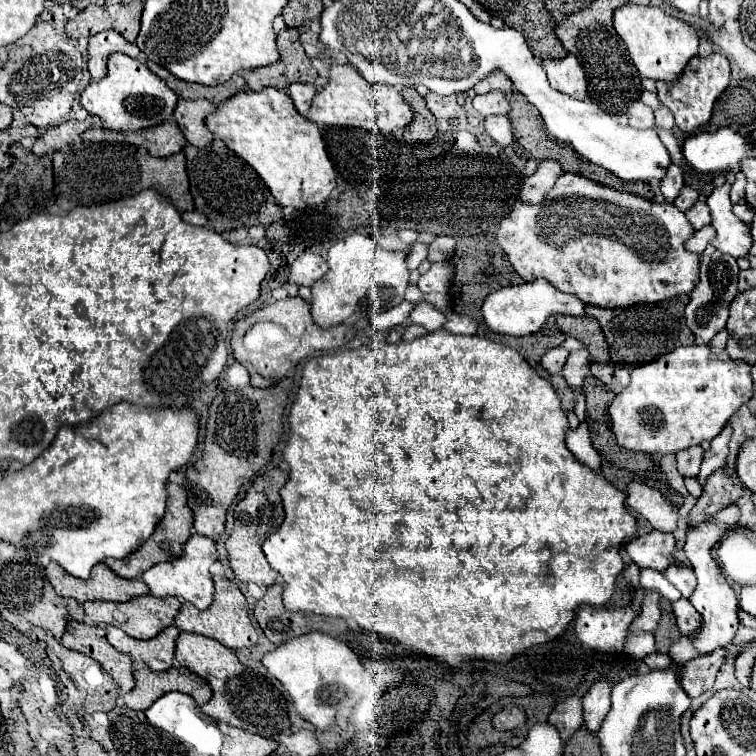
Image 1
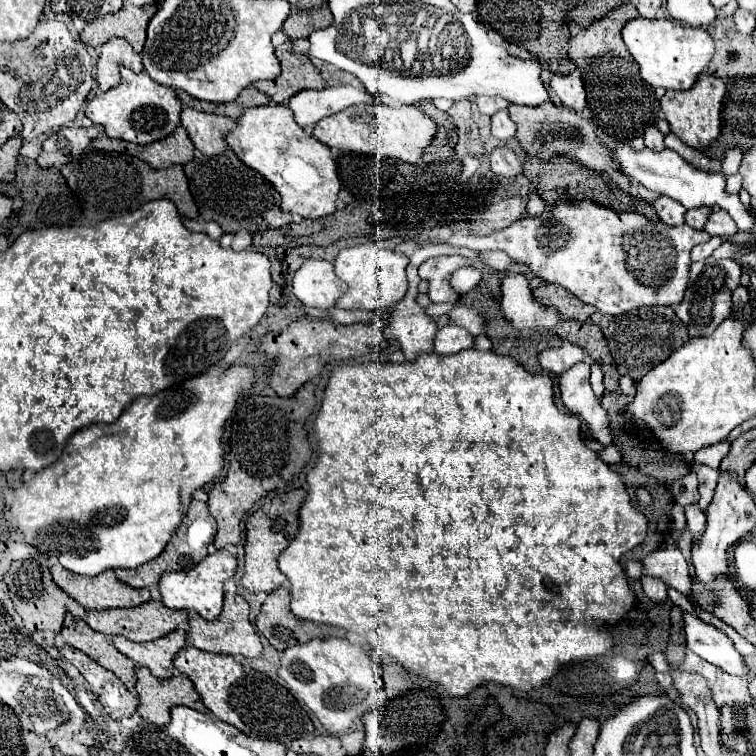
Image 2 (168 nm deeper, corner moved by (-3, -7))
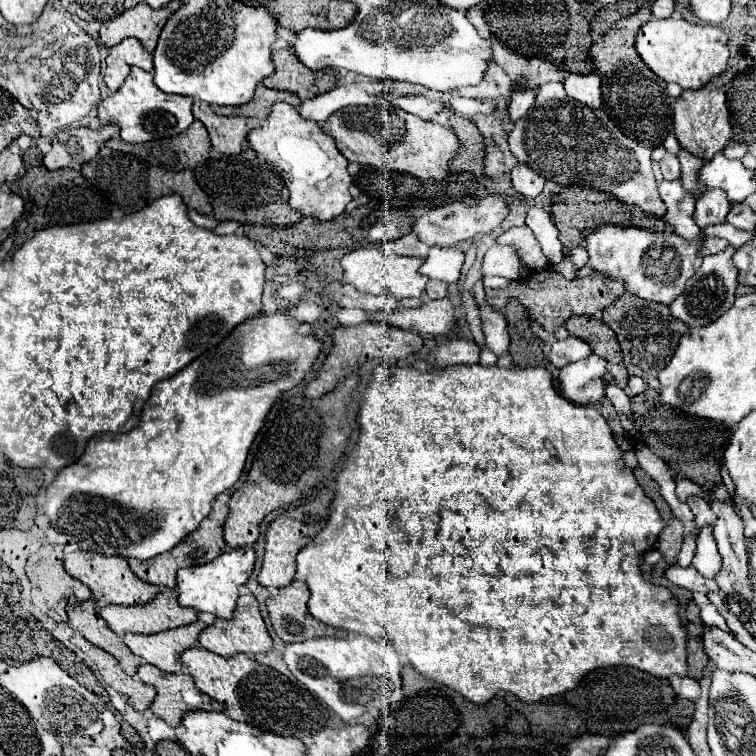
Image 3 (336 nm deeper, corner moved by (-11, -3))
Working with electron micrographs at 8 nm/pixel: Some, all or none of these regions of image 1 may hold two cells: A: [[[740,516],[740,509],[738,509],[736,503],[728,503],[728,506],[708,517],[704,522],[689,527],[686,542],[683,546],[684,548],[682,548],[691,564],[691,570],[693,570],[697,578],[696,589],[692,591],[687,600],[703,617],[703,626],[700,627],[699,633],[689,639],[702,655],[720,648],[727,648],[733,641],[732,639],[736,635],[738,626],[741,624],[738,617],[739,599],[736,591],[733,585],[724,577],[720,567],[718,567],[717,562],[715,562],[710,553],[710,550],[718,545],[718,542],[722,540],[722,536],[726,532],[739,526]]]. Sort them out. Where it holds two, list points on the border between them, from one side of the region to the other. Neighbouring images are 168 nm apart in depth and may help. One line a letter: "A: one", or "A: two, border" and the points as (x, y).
A: one

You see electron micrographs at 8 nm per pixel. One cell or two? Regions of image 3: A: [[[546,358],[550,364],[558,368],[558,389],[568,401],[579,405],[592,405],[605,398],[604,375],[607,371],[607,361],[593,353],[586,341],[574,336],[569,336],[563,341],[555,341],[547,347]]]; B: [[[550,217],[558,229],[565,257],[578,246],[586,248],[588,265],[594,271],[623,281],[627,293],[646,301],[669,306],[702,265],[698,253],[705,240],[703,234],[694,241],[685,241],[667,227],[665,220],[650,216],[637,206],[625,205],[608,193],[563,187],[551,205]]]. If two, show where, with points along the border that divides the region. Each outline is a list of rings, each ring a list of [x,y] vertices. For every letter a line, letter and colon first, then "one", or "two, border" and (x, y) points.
A: two, border (591, 351), (583, 358), (564, 364), (558, 369)
B: two, border (668, 228), (655, 232), (646, 228), (602, 224), (585, 238), (584, 247)

